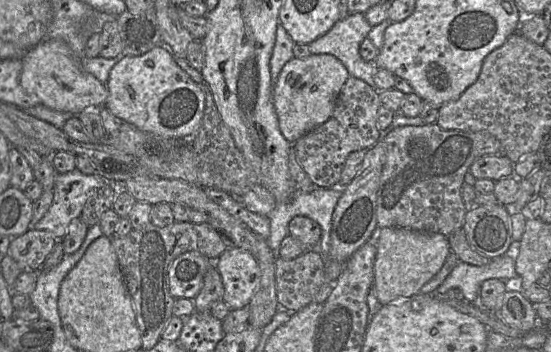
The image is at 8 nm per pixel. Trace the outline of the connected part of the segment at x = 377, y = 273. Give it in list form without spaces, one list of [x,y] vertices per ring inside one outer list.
[[[400,227],[377,228],[373,237],[376,241],[376,258],[374,263],[373,288],[375,296],[381,305],[386,305],[398,298],[410,298],[418,294],[421,288],[432,279],[443,266],[451,252],[448,237],[441,233],[415,231]]]

